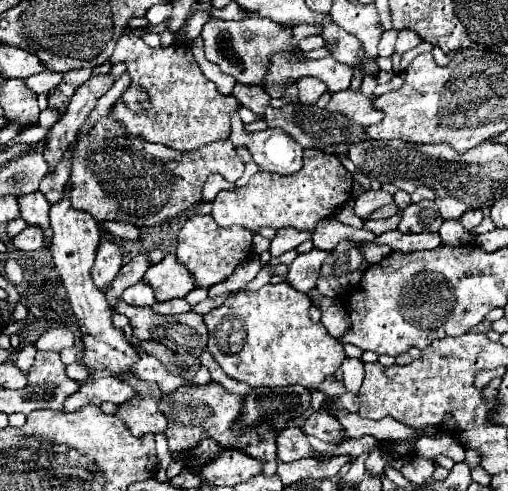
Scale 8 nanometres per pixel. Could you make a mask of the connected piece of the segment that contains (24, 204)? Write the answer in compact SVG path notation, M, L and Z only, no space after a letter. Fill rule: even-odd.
M36 191L32 195L20 197L18 205L20 205L20 217L28 225L40 227L44 231L44 245L50 247L50 241L52 241L52 229L50 229L50 221L48 221L50 203L46 201L46 197L40 191Z

